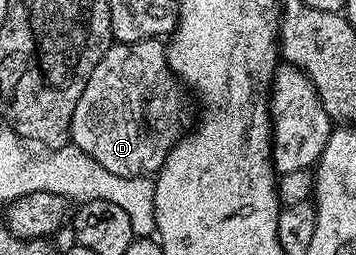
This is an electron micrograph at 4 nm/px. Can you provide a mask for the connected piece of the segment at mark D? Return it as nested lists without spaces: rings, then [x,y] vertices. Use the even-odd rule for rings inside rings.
[[[161,40],[111,44],[84,83],[84,95],[72,111],[70,141],[112,175],[150,177],[157,174],[171,147],[183,136],[182,93]]]

